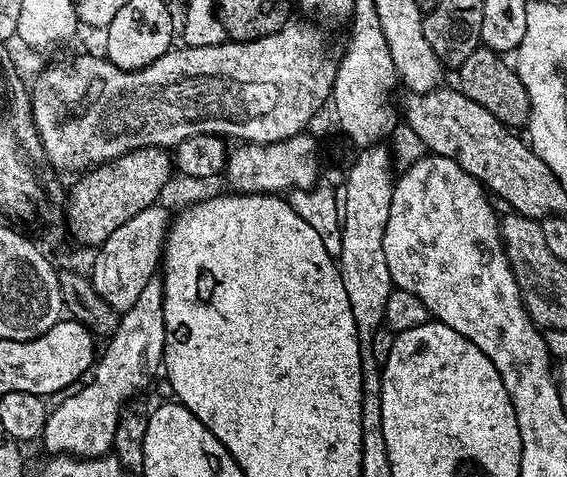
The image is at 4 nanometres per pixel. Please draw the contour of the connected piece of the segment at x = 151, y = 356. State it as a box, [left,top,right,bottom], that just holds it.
[39,279,165,458]

